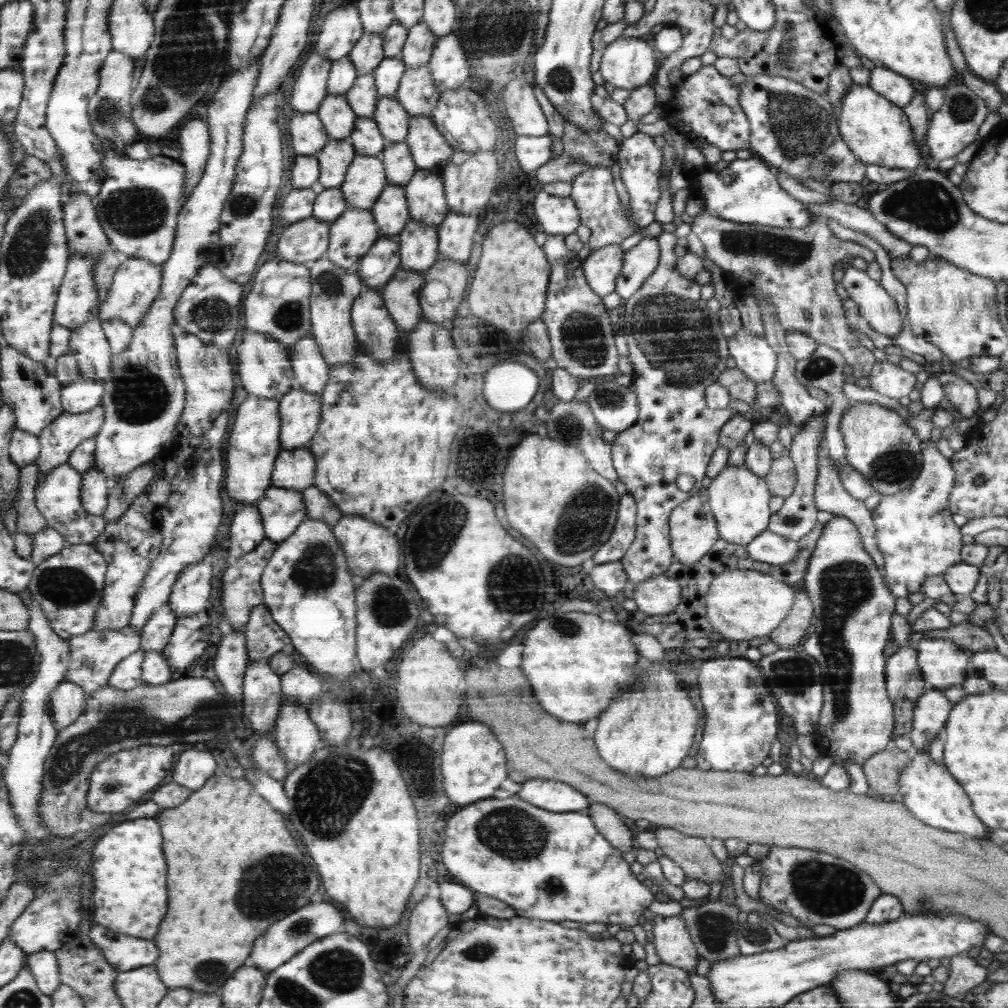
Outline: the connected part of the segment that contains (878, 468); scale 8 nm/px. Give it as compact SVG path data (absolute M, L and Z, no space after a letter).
M870 402L850 404L841 418L840 430L848 465L863 474L882 495L892 496L906 490L923 469L923 444L894 409Z

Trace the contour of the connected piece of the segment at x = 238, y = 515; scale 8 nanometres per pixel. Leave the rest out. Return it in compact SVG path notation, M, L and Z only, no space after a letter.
M254 504L239 505L230 524L229 554L231 561L248 554L265 539L263 520Z

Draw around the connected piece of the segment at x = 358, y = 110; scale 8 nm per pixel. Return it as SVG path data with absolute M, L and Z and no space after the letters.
M373 74L358 75L352 88L345 92L351 109L357 116L373 118L377 105L377 88Z

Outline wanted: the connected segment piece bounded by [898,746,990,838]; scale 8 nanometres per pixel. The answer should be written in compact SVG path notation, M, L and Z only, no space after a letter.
M926 746L922 750L912 751L911 761L900 775L898 792L902 794L902 803L907 806L907 809L930 826L950 832L962 832L972 838L990 837L989 826L982 824L978 816L972 812L972 804L966 792L962 790L962 786L954 780L951 771L943 763L935 762L935 759L931 758Z

